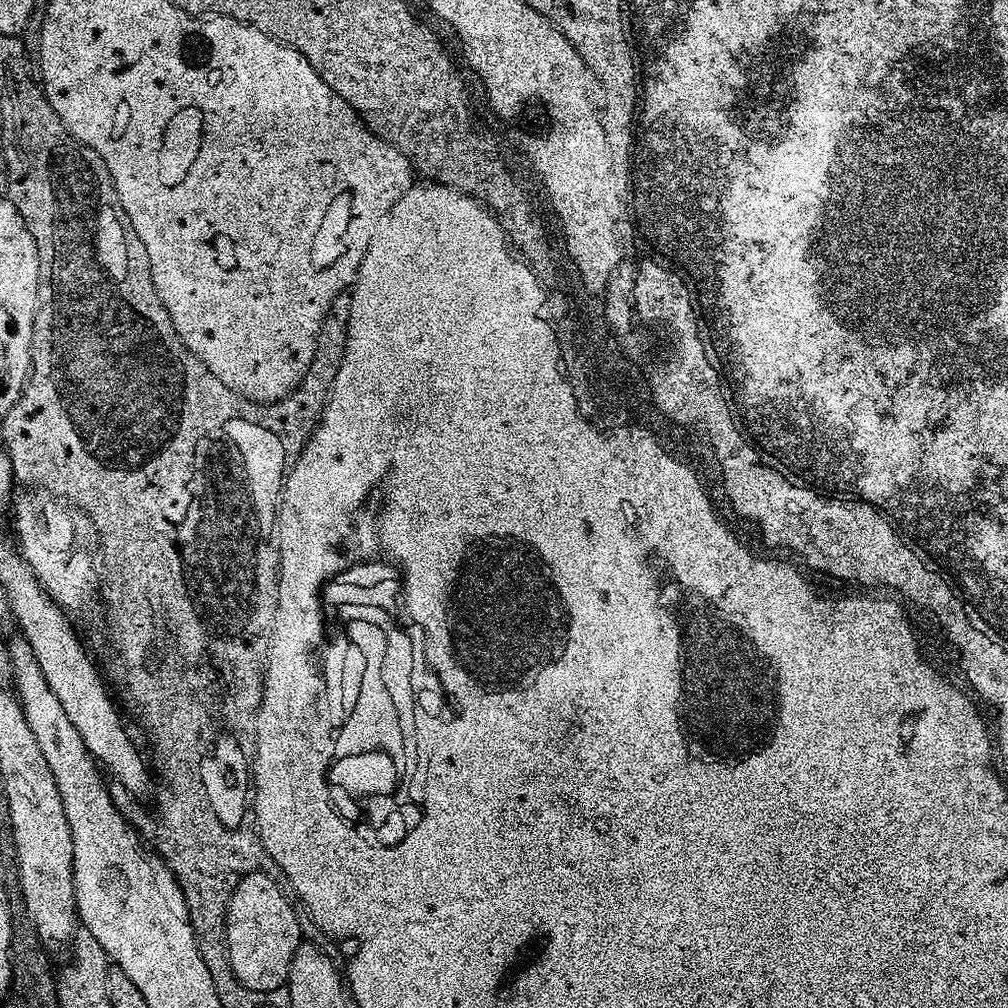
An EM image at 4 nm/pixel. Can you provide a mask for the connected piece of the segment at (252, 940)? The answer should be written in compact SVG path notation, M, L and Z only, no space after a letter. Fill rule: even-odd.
M266 874L241 876L225 915L225 946L237 982L251 991L272 991L288 983L290 962L302 942L300 920L289 897Z

